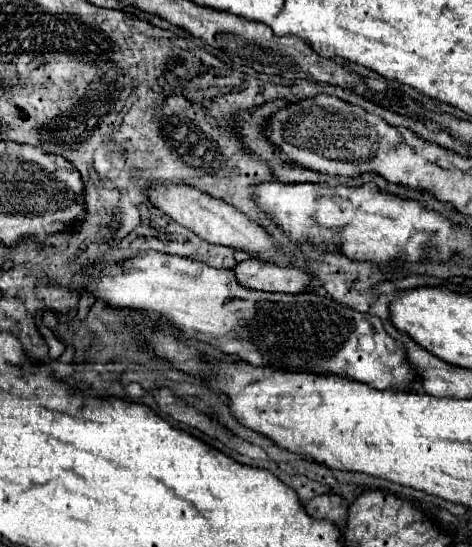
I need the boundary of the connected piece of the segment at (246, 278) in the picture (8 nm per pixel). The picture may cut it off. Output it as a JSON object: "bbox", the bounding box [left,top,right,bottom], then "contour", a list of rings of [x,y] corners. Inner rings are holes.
{"bbox":[234,260,312,294],"contour":[[[244,260],[234,266],[236,280],[244,288],[262,290],[262,292],[284,292],[284,294],[300,294],[312,284],[312,276],[302,268],[282,268],[272,266],[272,262]]]}

